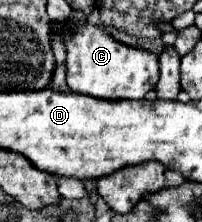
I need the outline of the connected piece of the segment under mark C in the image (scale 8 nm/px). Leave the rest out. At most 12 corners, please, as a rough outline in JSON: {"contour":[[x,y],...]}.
{"contour":[[59,22],[71,92],[141,100],[159,56]]}

